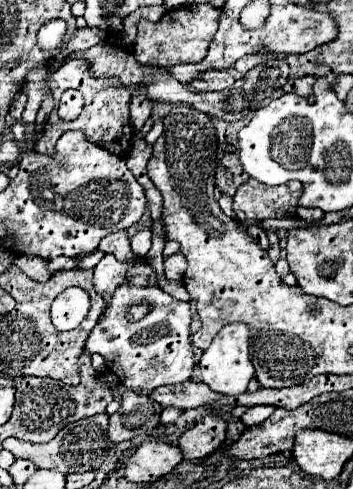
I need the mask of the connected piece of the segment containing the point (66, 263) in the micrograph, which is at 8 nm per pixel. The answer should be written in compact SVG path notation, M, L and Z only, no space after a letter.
M55 257L49 261L49 271L57 273L61 269L77 269L77 261L71 257Z

